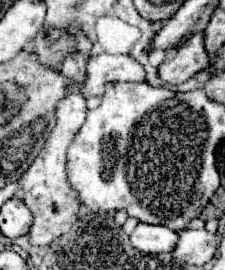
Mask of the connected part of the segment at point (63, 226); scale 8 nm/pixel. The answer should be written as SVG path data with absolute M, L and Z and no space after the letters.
M78 29L74 33L74 37L76 37L76 45L66 55L66 59L78 63L78 73L74 77L68 77L68 81L70 81L68 83L68 93L56 107L56 127L52 129L48 141L44 143L44 149L40 151L36 161L30 165L30 169L20 177L20 187L24 191L24 203L34 215L34 225L28 233L32 245L50 245L56 237L68 233L70 227L78 221L80 203L76 199L76 193L72 191L72 187L66 181L66 149L72 143L78 129L82 127L82 123L86 119L86 113L88 113L86 97L82 95L80 89L82 89L84 79L86 79L86 65L88 65L88 59L90 59L92 43L82 29Z

